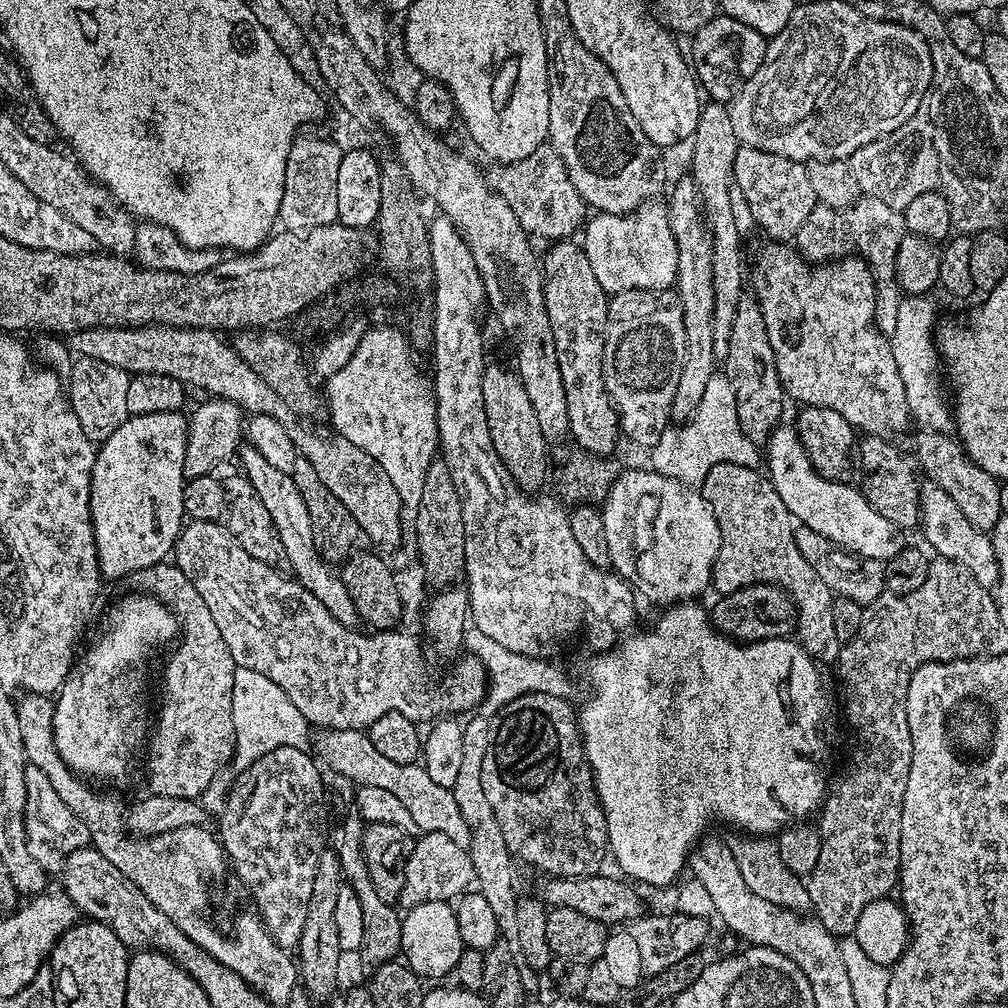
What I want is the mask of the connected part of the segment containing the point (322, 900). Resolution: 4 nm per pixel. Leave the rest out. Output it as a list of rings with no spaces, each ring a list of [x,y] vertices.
[[[326,850],[318,858],[318,870],[314,870],[314,886],[306,906],[306,926],[302,926],[298,949],[298,980],[312,1002],[327,1002],[337,995],[336,983],[340,980],[342,953],[338,946],[338,929],[334,926],[334,909],[341,883],[339,855],[335,851]]]

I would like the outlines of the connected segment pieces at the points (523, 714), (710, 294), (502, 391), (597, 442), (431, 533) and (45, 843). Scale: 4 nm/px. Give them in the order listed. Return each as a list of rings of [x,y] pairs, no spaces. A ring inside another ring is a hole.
[[[528,693],[493,715],[490,746],[482,758],[482,790],[486,790],[490,810],[494,810],[499,839],[519,863],[521,860],[548,876],[598,876],[604,856],[606,860],[610,852],[608,827],[592,782],[592,769],[584,758],[578,712],[570,705],[562,697]]]
[[[691,179],[676,184],[672,197],[666,200],[670,230],[678,246],[678,274],[674,285],[675,295],[680,297],[682,322],[686,326],[686,354],[682,374],[678,378],[678,390],[674,390],[672,420],[687,422],[698,410],[702,394],[706,394],[706,382],[718,372],[718,358],[714,354],[714,282],[712,281],[712,234],[702,215],[700,192]]]
[[[485,363],[482,374],[482,402],[486,410],[486,422],[490,426],[490,438],[494,442],[494,450],[502,458],[506,470],[514,478],[514,482],[525,492],[532,494],[550,480],[550,468],[548,472],[548,448],[550,441],[542,434],[538,427],[538,417],[534,415],[534,406],[530,403],[530,398],[526,395],[526,386],[522,386],[520,375],[511,367],[503,368],[500,364]]]
[[[565,238],[553,243],[548,253],[542,256],[544,273],[544,297],[546,298],[546,314],[550,318],[550,330],[554,334],[554,350],[558,354],[558,370],[562,370],[562,386],[566,386],[566,414],[570,414],[568,427],[571,439],[586,452],[595,456],[611,457],[616,452],[616,443],[622,440],[620,416],[616,412],[606,390],[604,381],[604,341],[608,331],[609,293],[598,286],[598,278],[594,278],[594,269],[590,267],[590,258],[586,258],[583,247],[579,243]]]
[[[433,459],[426,478],[422,478],[422,494],[414,506],[414,512],[416,512],[416,548],[420,551],[420,564],[424,567],[425,578],[433,584],[433,589],[436,590],[455,585],[459,581],[456,579],[464,576],[466,534],[462,522],[462,502],[458,498],[458,489],[454,486],[454,478],[450,478],[450,470],[444,459]]]
[[[29,765],[24,772],[27,786],[27,808],[24,811],[24,829],[27,834],[27,845],[30,854],[45,872],[59,873],[66,857],[76,849],[87,847],[91,840],[89,828],[55,793],[50,778],[38,767]]]

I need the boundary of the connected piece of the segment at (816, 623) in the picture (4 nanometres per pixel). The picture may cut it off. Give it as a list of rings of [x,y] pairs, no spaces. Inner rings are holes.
[[[719,464],[706,474],[702,485],[704,501],[714,510],[714,518],[718,522],[720,531],[720,549],[718,558],[712,567],[712,588],[720,596],[734,594],[740,588],[750,587],[752,584],[776,584],[796,603],[796,630],[798,643],[813,660],[835,661],[840,655],[842,642],[834,630],[834,610],[832,609],[832,591],[818,578],[814,566],[802,558],[802,550],[798,550],[796,541],[797,525],[790,510],[786,510],[786,502],[778,498],[778,490],[774,490],[772,481],[760,468],[747,468],[737,464]]]

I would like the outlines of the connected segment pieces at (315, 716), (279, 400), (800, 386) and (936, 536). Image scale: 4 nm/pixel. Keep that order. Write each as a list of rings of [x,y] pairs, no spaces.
[[[189,519],[181,527],[174,549],[176,567],[194,582],[194,590],[198,590],[202,602],[210,606],[210,615],[236,667],[266,674],[266,678],[302,710],[309,725],[320,730],[367,730],[382,714],[391,712],[406,714],[406,718],[417,722],[432,722],[445,714],[471,713],[481,707],[488,690],[488,678],[483,665],[473,655],[464,654],[452,676],[446,677],[437,688],[424,688],[424,652],[410,633],[376,630],[368,634],[372,636],[359,636],[359,631],[340,625],[314,594],[308,593],[295,579],[287,580],[260,560],[263,559],[246,551],[222,525],[209,520]]]
[[[149,324],[147,326],[121,326],[118,328],[87,328],[84,332],[75,333],[70,340],[70,348],[77,357],[85,356],[94,358],[98,362],[110,362],[110,366],[118,366],[123,372],[129,374],[166,374],[170,378],[178,378],[189,389],[201,388],[208,392],[209,397],[229,400],[240,405],[241,409],[247,410],[252,416],[270,415],[273,416],[286,430],[290,440],[295,446],[297,453],[304,457],[306,462],[313,467],[315,474],[322,478],[322,483],[350,510],[351,517],[357,522],[361,533],[367,535],[376,544],[396,544],[400,540],[400,508],[402,501],[396,487],[390,482],[390,478],[350,438],[342,438],[334,430],[326,428],[315,428],[311,419],[298,415],[294,409],[288,407],[285,400],[264,381],[257,372],[232,348],[227,339],[223,340],[223,335],[217,334],[211,328],[170,328],[159,324]]]
[[[768,242],[765,248],[756,256],[756,269],[751,269],[750,276],[756,279],[754,295],[760,304],[762,318],[766,322],[766,338],[770,338],[770,350],[774,350],[774,362],[778,366],[778,378],[782,382],[784,391],[789,401],[797,400],[797,405],[809,408],[829,408],[838,410],[846,422],[852,424],[853,429],[861,430],[868,434],[892,434],[888,432],[904,432],[912,420],[912,412],[906,402],[906,386],[902,386],[902,374],[898,374],[898,362],[894,362],[892,345],[889,337],[885,336],[876,327],[876,278],[872,274],[872,268],[867,260],[853,254],[843,258],[833,259],[831,262],[813,266],[805,260],[795,247],[784,242]]]
[[[929,480],[923,481],[920,485],[920,518],[920,530],[923,530],[924,536],[931,546],[929,549],[937,557],[956,561],[959,565],[966,566],[966,570],[970,570],[970,574],[974,574],[974,578],[978,578],[981,586],[989,590],[995,589],[1000,571],[991,537],[972,526],[962,510],[955,505],[954,498]]]

